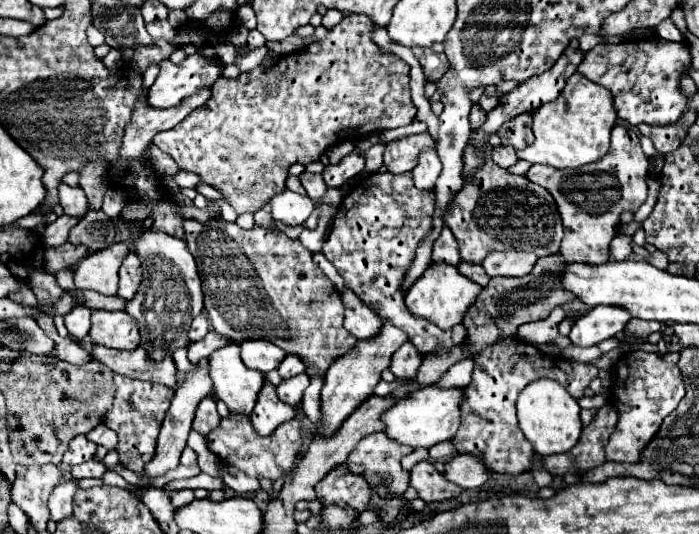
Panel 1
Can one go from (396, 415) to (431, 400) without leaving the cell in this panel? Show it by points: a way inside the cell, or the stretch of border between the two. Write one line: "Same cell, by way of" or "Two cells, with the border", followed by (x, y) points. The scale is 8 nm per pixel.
Same cell, by way of (416, 412)

